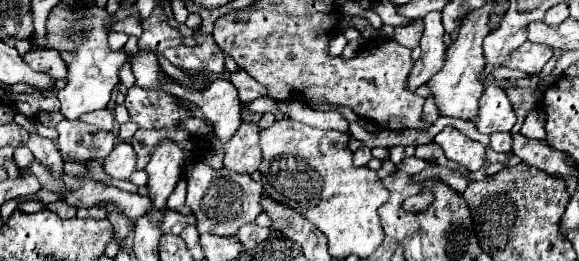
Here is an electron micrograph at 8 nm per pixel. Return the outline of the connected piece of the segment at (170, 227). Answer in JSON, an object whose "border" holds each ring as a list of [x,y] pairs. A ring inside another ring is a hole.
{"border":[[[165,210],[165,214],[163,214],[163,224],[161,224],[161,232],[163,234],[179,234],[185,226],[195,226],[197,222],[195,222],[195,216],[193,214],[189,214],[189,216],[183,216],[183,214],[179,214],[179,212],[169,212],[169,210]]]}

